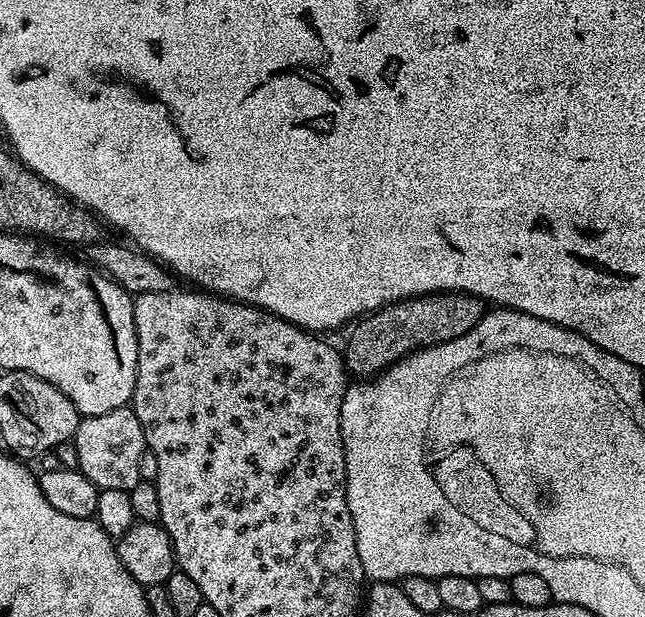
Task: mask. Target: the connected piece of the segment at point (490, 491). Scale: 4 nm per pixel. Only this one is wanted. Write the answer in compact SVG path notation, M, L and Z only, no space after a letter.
M458 450L450 458L446 458L442 462L442 466L438 468L438 478L446 486L442 489L444 495L444 504L442 506L450 506L448 510L442 510L442 512L474 514L474 518L478 520L480 526L496 532L500 538L504 538L505 542L507 540L533 542L530 524L516 510L510 508L510 502L505 502L504 498L498 496L498 486L492 484L486 466L482 466L478 462L478 458L474 458L470 452Z

